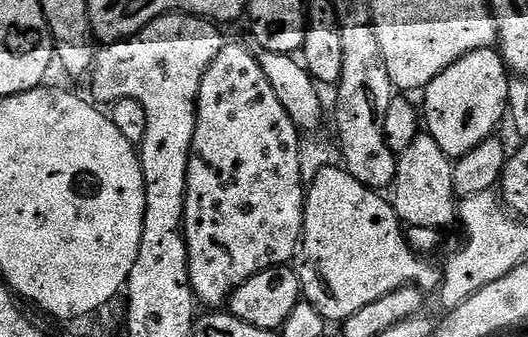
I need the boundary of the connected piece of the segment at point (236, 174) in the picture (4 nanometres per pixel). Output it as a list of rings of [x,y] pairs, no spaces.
[[[226,42],[219,49],[219,57],[211,61],[207,73],[203,73],[203,85],[199,85],[197,98],[197,120],[195,121],[195,137],[191,141],[191,153],[187,165],[187,193],[185,194],[185,244],[189,258],[189,280],[193,286],[193,294],[206,308],[221,309],[228,304],[237,287],[242,287],[251,277],[263,273],[269,267],[284,267],[296,256],[301,245],[301,231],[305,227],[306,184],[301,182],[299,173],[299,153],[303,139],[297,126],[291,121],[283,101],[275,97],[275,89],[271,89],[271,81],[267,81],[267,73],[259,65],[256,54],[248,51],[241,43]]]

